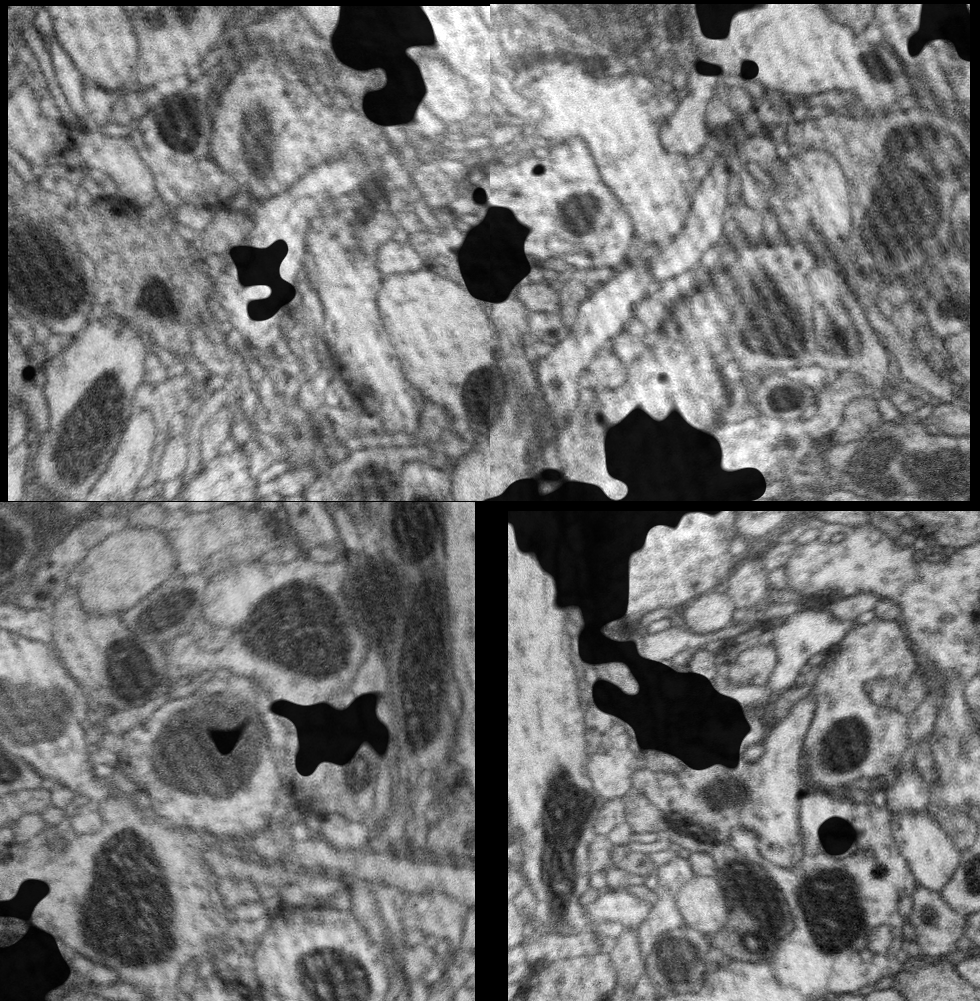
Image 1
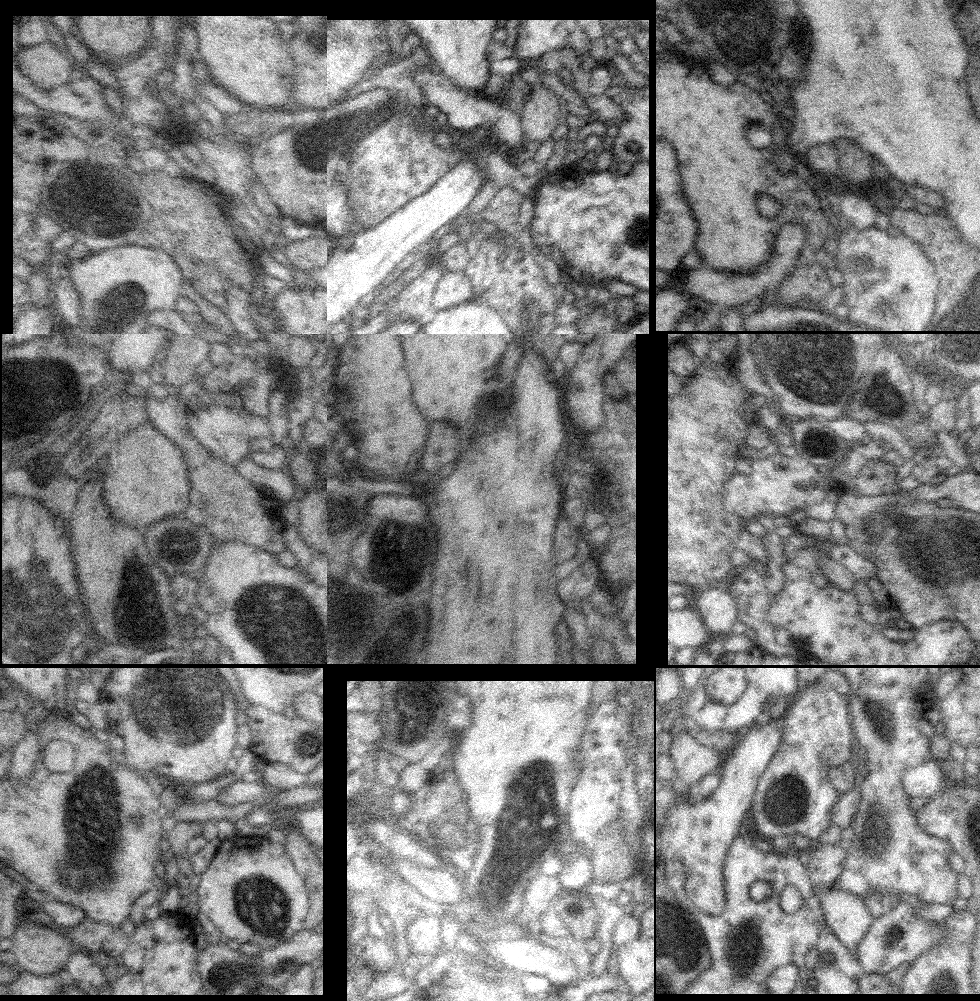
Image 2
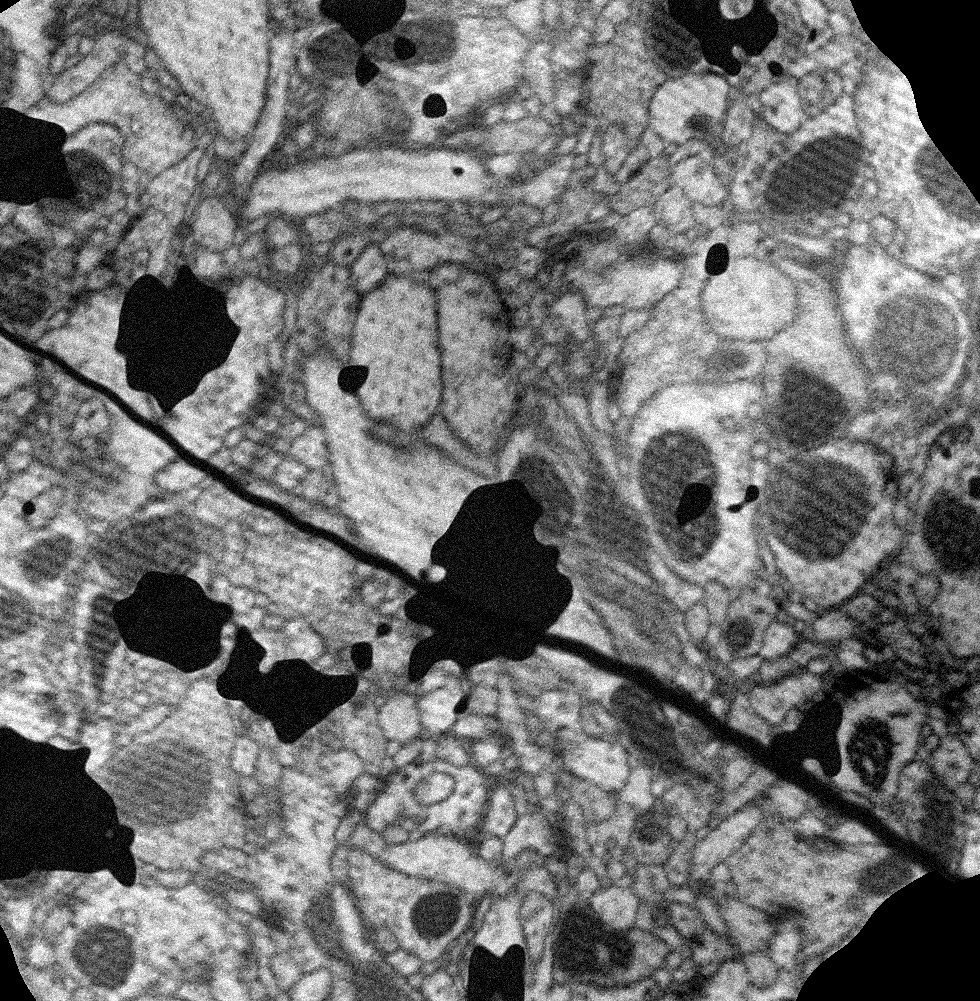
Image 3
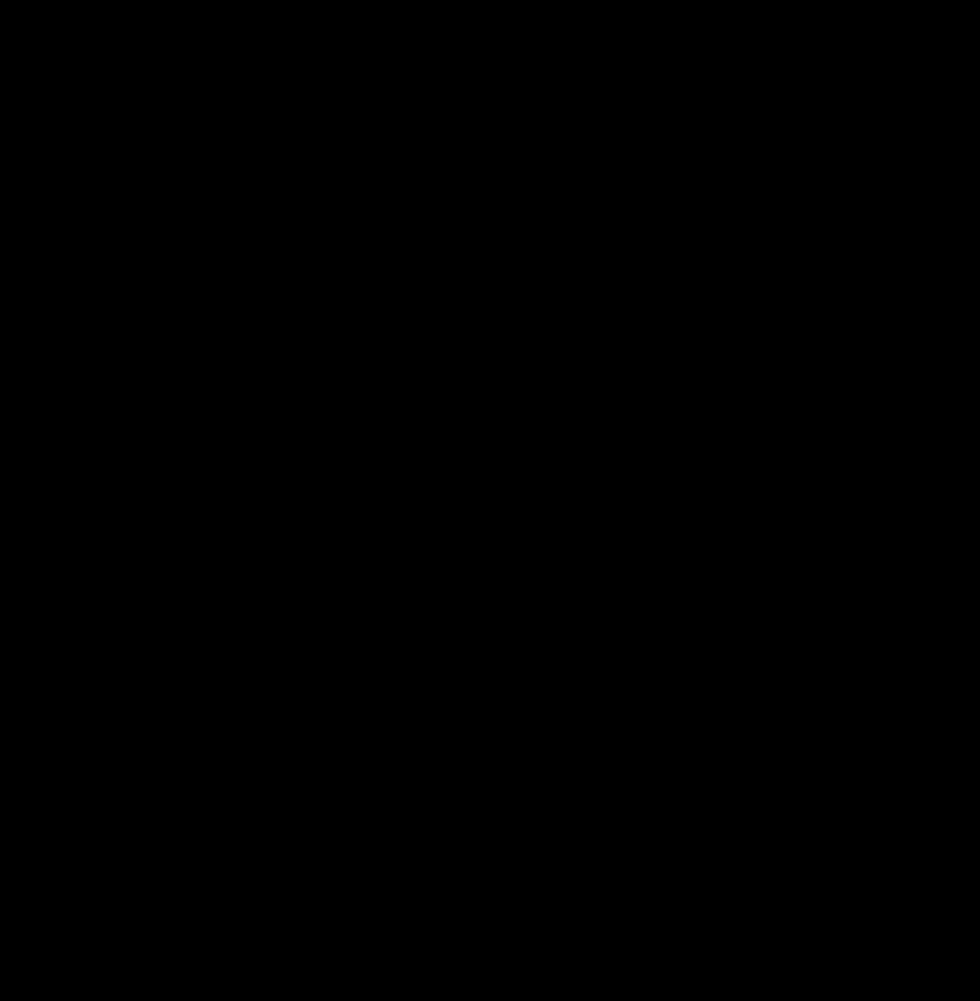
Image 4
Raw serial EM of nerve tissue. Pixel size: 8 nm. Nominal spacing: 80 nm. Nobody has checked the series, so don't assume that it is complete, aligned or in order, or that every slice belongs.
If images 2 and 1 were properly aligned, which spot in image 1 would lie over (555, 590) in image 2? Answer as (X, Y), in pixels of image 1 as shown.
(566, 621)

